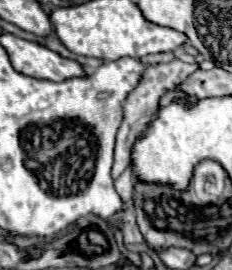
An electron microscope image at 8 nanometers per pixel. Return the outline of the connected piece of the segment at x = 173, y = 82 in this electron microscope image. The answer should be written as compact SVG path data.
M173 60L169 64L155 64L155 66L147 66L143 80L139 82L139 86L127 96L125 100L125 118L123 124L117 132L117 142L115 142L115 162L113 162L113 170L111 170L111 178L117 180L121 176L121 172L129 166L131 162L131 146L135 144L135 138L139 138L139 134L143 134L143 130L147 128L147 122L151 122L151 118L155 116L155 110L159 108L159 98L175 88L177 84L181 84L189 74L193 74L199 66L197 64L185 64L181 60Z

